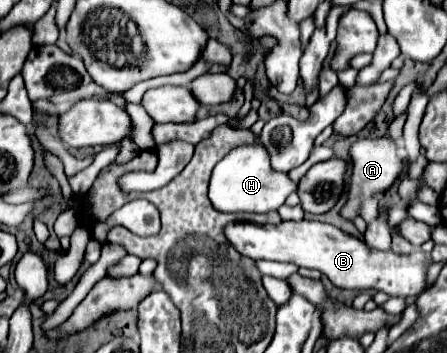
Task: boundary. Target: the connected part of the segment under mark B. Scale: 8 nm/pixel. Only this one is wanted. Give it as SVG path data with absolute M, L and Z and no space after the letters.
M281 221L279 225L257 225L257 223L227 223L225 237L235 251L253 261L267 259L279 263L295 263L297 267L319 269L333 285L341 289L373 289L387 295L419 295L425 289L425 275L431 265L423 251L411 255L393 255L393 251L371 251L365 241L359 241L341 229L317 223L317 221Z

